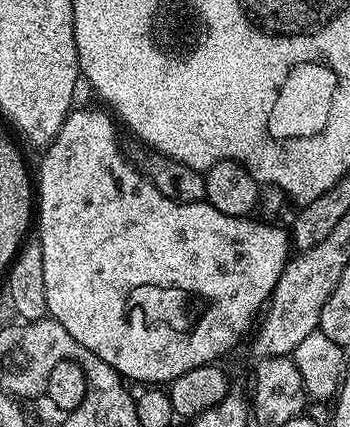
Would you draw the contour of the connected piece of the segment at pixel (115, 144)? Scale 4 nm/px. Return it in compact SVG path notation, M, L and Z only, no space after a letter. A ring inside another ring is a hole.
M92 107L69 111L55 141L48 144L43 152L45 155L40 163L40 179L38 175L38 242L42 249L42 274L46 280L48 315L56 319L58 325L63 325L66 333L70 333L70 337L74 337L78 345L86 345L90 353L102 357L102 361L106 361L106 365L114 368L125 380L133 379L136 383L144 383L140 385L168 385L172 380L182 377L182 373L190 373L190 369L206 367L220 361L231 347L239 345L244 334L247 336L253 330L268 298L272 296L274 285L278 285L278 277L282 277L284 266L288 264L290 235L285 228L283 231L280 227L259 223L256 217L218 213L218 209L214 209L214 205L206 201L179 203L170 201L170 197L162 197L162 193L158 193L158 189L143 170L137 164L135 167L124 156L120 139L116 136L117 124L113 116L107 110L104 111L95 111Z

